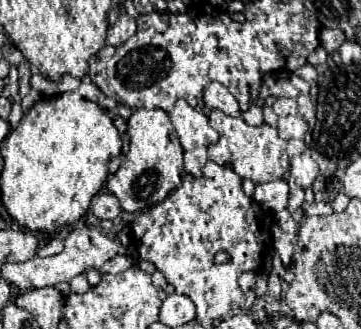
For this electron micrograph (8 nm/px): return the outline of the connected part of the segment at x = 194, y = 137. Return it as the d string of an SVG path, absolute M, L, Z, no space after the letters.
M185 100L175 102L169 118L183 150L209 146L219 138L219 134L209 126L207 116L201 110L191 108Z

